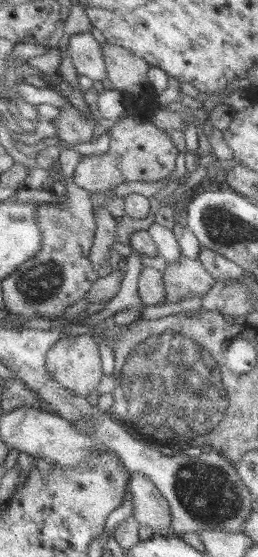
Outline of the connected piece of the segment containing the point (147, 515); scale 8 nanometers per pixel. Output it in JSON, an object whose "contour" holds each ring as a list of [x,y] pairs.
{"contour":[[[142,473],[130,476],[133,516],[140,525],[152,527],[154,535],[174,536],[171,531],[172,514],[169,503],[162,497],[152,480]]]}

